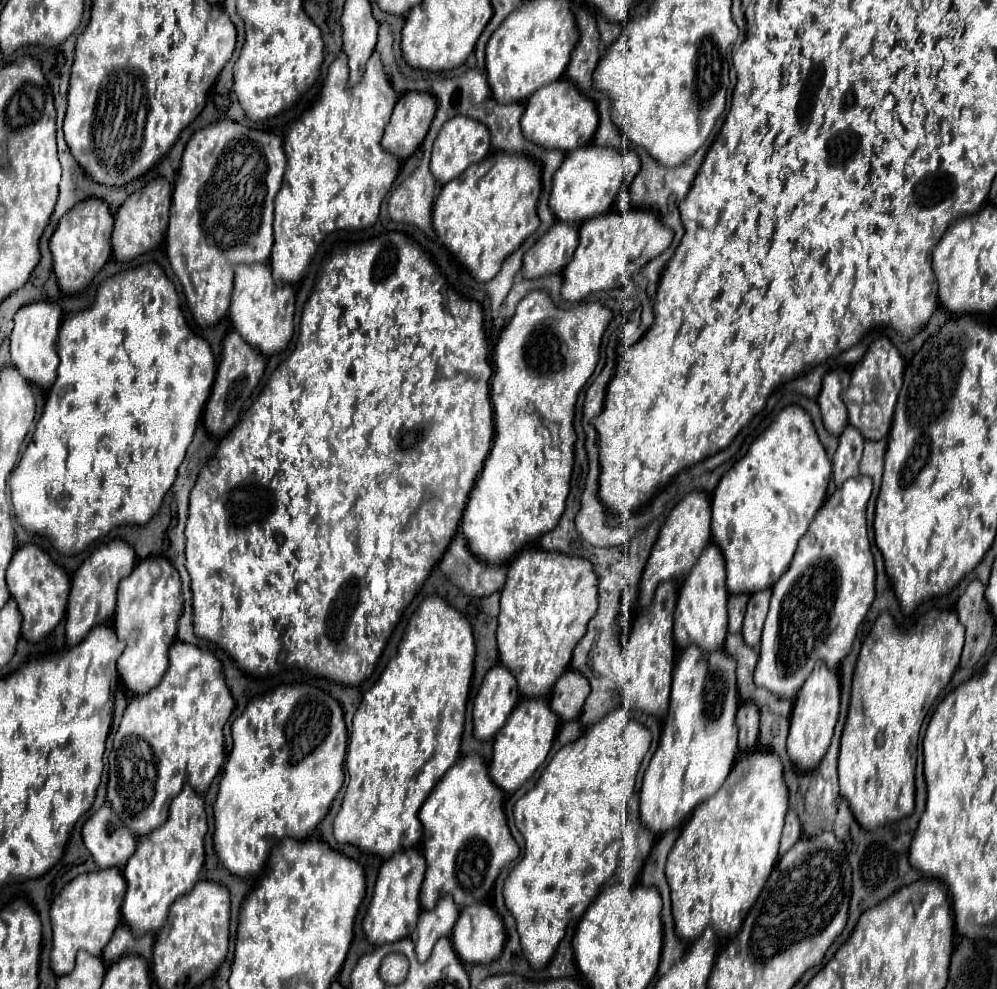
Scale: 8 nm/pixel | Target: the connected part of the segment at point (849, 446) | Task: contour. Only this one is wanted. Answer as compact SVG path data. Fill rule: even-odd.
M846 425L846 429L840 435L840 445L832 461L836 487L840 487L846 479L856 477L860 473L858 463L862 457L862 447L864 447L864 437L858 433L858 429L854 429L852 425Z

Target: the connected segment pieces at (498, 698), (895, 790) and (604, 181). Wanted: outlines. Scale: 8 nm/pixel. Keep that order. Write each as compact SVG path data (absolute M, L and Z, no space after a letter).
M494 665L486 673L480 691L474 699L474 737L478 741L492 739L506 723L506 717L512 713L518 699L520 695L514 675L504 665Z
M884 611L868 637L862 643L858 663L852 679L850 709L842 731L842 747L838 759L838 783L840 797L848 801L850 811L864 831L874 831L886 823L904 819L916 805L916 751L924 717L934 705L940 691L948 685L952 673L958 667L964 645L964 629L954 611L930 611L912 629L896 625L892 615Z
M598 145L574 149L574 153L566 153L562 169L554 173L554 185L550 191L550 209L560 221L582 223L584 219L596 217L598 213L606 213L614 203L622 183L624 183L624 163L618 151Z

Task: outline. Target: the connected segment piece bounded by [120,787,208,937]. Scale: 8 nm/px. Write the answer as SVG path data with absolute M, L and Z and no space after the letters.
M186 787L186 789L182 789L180 795L174 797L174 801L170 805L168 821L164 825L160 825L158 829L154 829L154 833L150 833L148 839L142 837L138 841L138 849L134 851L134 855L130 857L130 861L124 867L124 877L126 877L126 883L128 883L128 891L124 895L122 909L120 909L122 919L130 927L134 937L142 937L146 933L156 933L164 925L170 905L182 893L188 893L200 881L200 871L202 871L202 865L204 865L204 835L206 835L206 829L208 827L206 827L204 799L194 789Z

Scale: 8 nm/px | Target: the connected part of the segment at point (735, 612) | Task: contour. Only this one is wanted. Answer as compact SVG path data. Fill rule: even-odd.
M746 593L730 595L730 599L728 599L728 617L730 617L728 631L730 633L740 633L742 631L742 619L744 619L744 613L746 613L746 605L748 605L748 595Z

